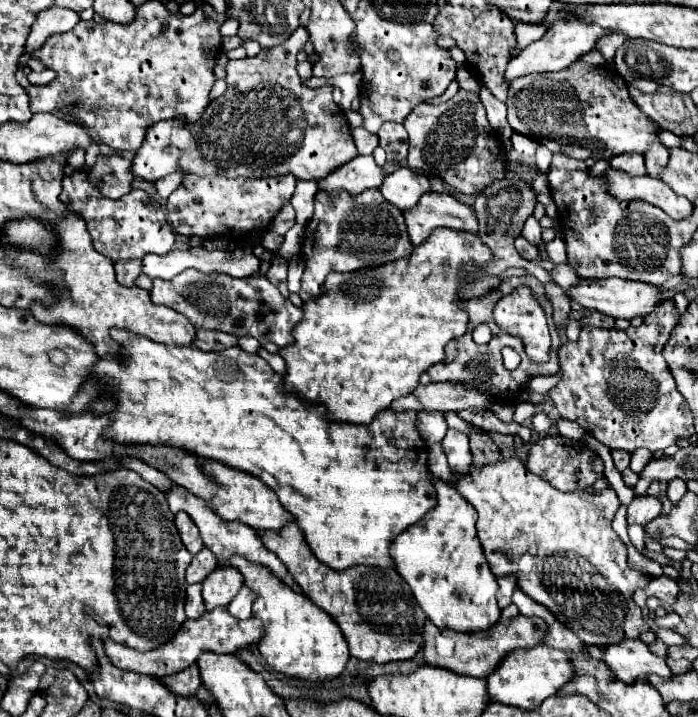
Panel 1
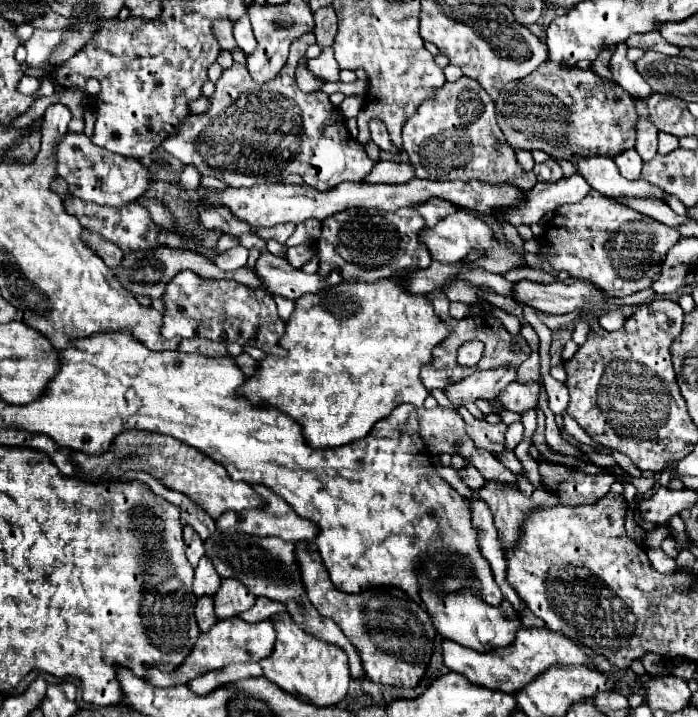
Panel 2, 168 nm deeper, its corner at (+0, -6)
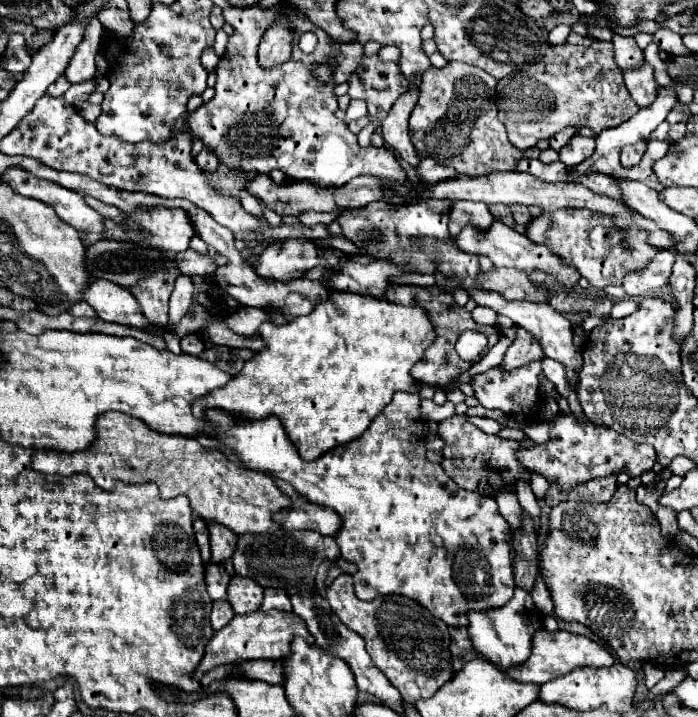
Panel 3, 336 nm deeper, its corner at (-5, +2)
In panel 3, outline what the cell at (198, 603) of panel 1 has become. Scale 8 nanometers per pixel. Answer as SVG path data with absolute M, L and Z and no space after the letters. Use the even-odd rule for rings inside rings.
M226 600L214 602L212 614L210 614L210 620L212 620L212 628L214 628L214 630L224 628L232 618L234 618L234 610L232 610L232 606L230 606Z

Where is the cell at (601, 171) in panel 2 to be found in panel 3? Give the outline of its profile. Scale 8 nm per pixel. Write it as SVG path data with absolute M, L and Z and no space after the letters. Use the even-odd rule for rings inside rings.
M574 136L566 146L560 148L560 162L564 162L568 168L584 162L586 158L590 158L594 152L594 138L586 138L586 136Z

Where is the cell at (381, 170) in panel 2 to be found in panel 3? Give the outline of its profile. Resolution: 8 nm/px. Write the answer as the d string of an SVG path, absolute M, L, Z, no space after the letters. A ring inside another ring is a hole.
M424 158L424 160L420 162L420 166L416 168L416 172L418 172L418 176L420 176L424 182L428 182L428 184L436 184L436 182L450 180L450 178L456 178L456 176L458 176L454 168L442 166L442 164L438 164L436 160L432 160L432 158Z

